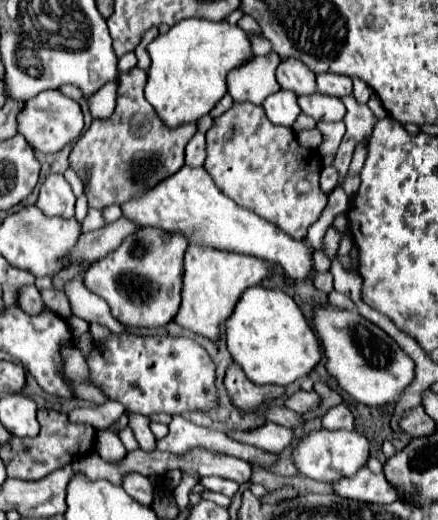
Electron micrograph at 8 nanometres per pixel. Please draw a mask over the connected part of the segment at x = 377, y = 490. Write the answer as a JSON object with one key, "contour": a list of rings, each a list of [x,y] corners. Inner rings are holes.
{"contour":[[[363,466],[355,476],[339,480],[335,484],[335,492],[343,498],[375,504],[391,504],[395,500],[401,500],[399,492],[385,480],[385,476],[371,474],[367,466]]]}

